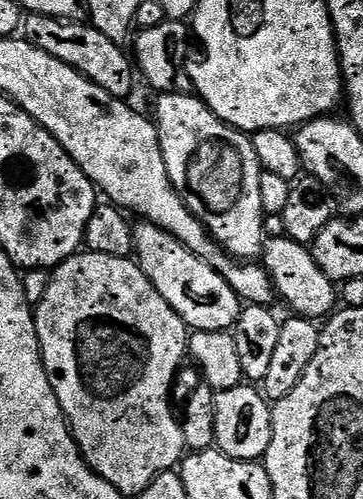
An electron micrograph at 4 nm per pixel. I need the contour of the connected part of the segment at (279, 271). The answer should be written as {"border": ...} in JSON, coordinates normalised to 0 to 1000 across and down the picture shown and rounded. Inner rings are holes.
{"border":[[[747,475],[733,481],[725,501],[725,535],[752,561],[760,593],[799,611],[804,625],[824,635],[895,639],[920,625],[934,587],[923,565],[868,527],[860,505],[843,493],[807,483],[799,475]]]}

